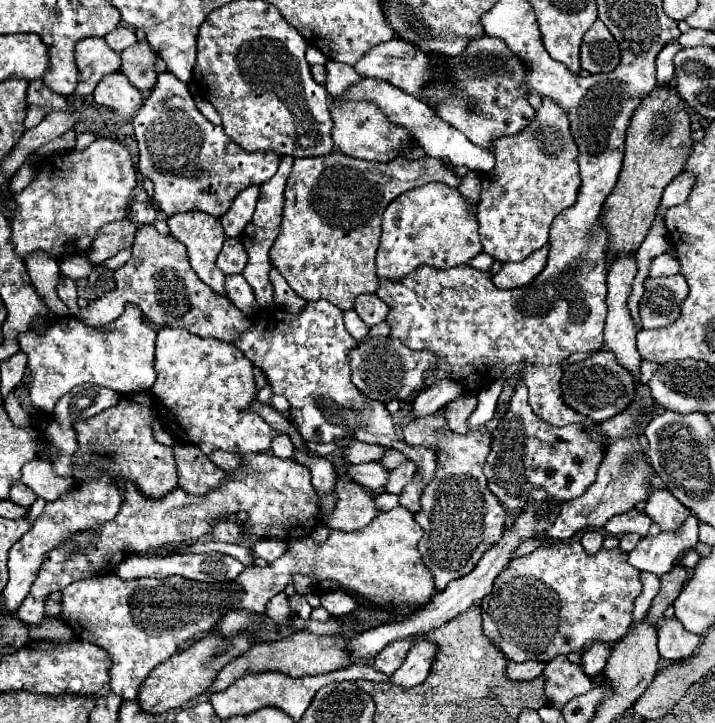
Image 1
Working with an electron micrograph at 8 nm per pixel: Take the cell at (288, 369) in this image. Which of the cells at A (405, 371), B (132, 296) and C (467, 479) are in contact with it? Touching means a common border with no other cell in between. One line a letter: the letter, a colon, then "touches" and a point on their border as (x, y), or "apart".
A: touches (355, 384)
B: touches (244, 329)
C: touches (428, 483)

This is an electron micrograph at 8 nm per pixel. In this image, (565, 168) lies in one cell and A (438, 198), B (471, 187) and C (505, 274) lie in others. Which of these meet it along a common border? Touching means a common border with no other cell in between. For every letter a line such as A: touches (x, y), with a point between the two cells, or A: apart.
A: touches (479, 238)
B: touches (480, 189)
C: touches (526, 257)

